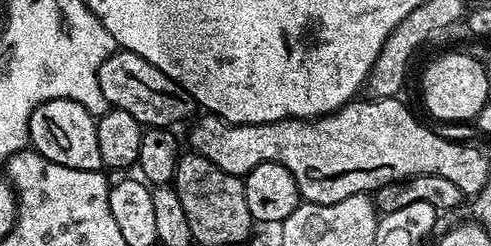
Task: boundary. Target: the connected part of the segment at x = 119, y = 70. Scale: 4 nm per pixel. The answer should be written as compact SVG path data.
M117 50L112 53L110 58L106 58L106 62L102 62L102 66L98 70L98 86L102 86L102 94L106 94L106 102L109 106L126 110L126 114L134 114L134 118L138 118L140 124L150 128L172 128L179 120L186 119L192 111L197 111L198 108L192 95L186 92L182 86L178 86L178 82L174 82L166 74L162 74L162 70L158 70L158 66L150 66L150 62L146 62L146 58L133 52Z

